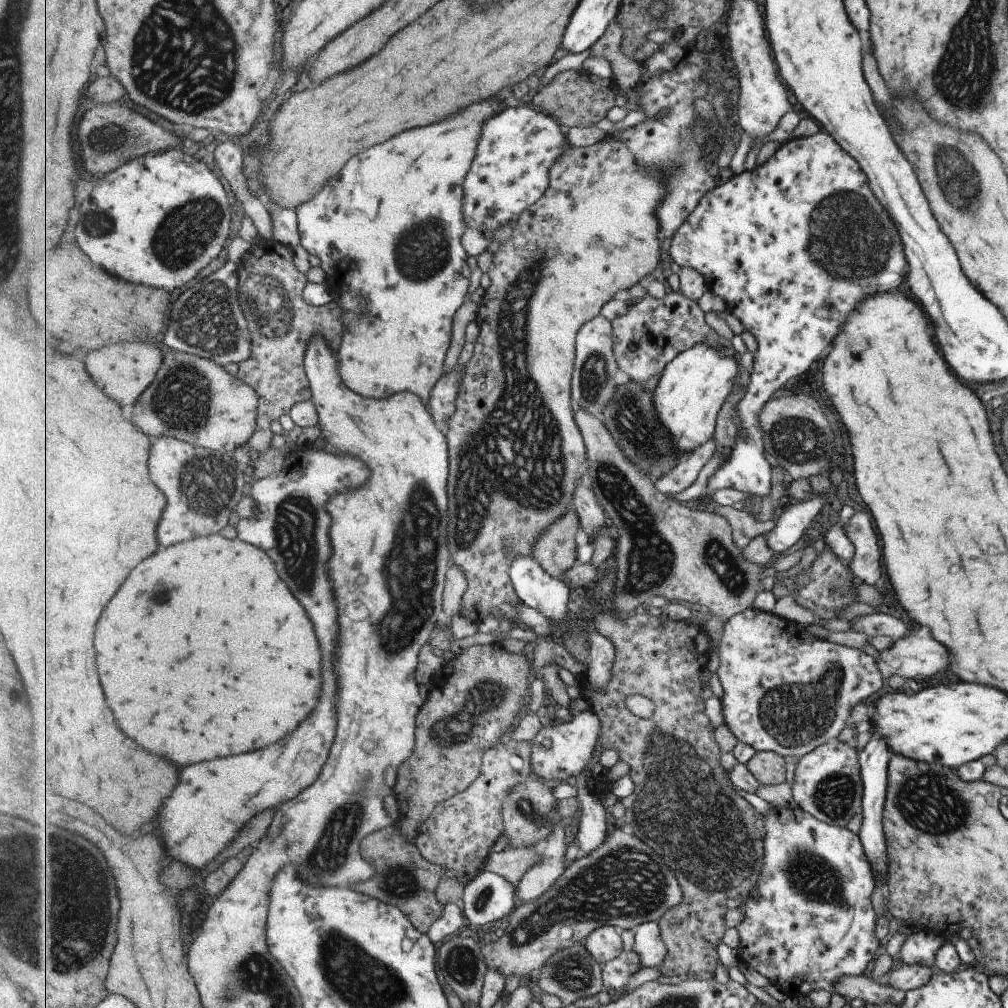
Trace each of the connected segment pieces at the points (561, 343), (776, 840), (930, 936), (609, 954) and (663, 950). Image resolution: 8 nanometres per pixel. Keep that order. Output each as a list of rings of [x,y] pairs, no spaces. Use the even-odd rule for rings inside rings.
[[[610,139],[598,142],[587,147],[573,147],[565,154],[550,170],[550,188],[535,206],[524,210],[520,214],[519,222],[512,224],[512,237],[503,244],[500,250],[495,251],[492,256],[492,264],[487,273],[491,283],[487,288],[483,301],[479,305],[477,324],[479,335],[473,343],[474,352],[471,360],[466,364],[464,371],[463,386],[457,401],[455,414],[447,420],[446,434],[450,440],[450,464],[451,464],[451,530],[449,530],[449,546],[451,549],[451,562],[453,566],[459,566],[468,580],[468,589],[463,597],[461,614],[473,620],[481,622],[484,618],[491,617],[493,610],[499,611],[499,616],[510,622],[517,621],[519,610],[515,604],[525,604],[519,594],[515,592],[515,584],[511,582],[511,564],[519,556],[531,556],[535,554],[535,546],[539,544],[539,538],[547,534],[559,518],[563,518],[569,510],[576,510],[575,490],[579,488],[579,482],[583,481],[589,472],[587,466],[587,450],[581,436],[581,430],[575,424],[573,408],[571,408],[571,382],[575,372],[575,348],[579,330],[583,324],[591,322],[593,318],[602,314],[602,308],[615,297],[623,295],[629,288],[633,288],[639,280],[653,274],[661,262],[661,222],[657,218],[657,210],[663,204],[667,196],[667,178],[669,174],[663,174],[659,168],[647,168],[641,166],[635,160],[635,154],[631,148],[619,139]]]
[[[772,806],[763,820],[767,829],[765,868],[756,887],[759,898],[750,897],[741,907],[743,921],[737,926],[741,939],[737,950],[739,961],[751,966],[787,996],[805,996],[813,990],[831,993],[835,982],[842,977],[863,975],[882,942],[875,937],[876,913],[869,901],[874,880],[862,841],[846,827],[819,822],[801,806],[794,809]]]
[[[925,930],[913,931],[906,935],[907,938],[899,950],[902,962],[905,965],[919,964],[933,969],[935,951],[941,946],[944,938],[935,932]]]
[[[608,924],[595,930],[585,940],[587,950],[591,952],[591,956],[603,966],[610,960],[624,954],[620,931],[619,928]]]
[[[647,922],[636,926],[633,950],[640,956],[640,964],[645,967],[665,965],[669,950],[663,938],[660,922]]]

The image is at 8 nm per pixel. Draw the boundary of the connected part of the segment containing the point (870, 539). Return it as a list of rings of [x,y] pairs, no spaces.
[[[854,512],[853,516],[843,524],[843,532],[854,548],[853,556],[846,564],[851,574],[869,585],[879,584],[881,554],[869,516],[865,512]]]

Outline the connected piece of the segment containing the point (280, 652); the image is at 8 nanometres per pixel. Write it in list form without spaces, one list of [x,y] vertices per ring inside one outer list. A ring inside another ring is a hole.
[[[221,534],[195,538],[191,542],[163,548],[157,554],[153,554],[151,558],[147,558],[147,562],[143,562],[143,566],[137,566],[131,572],[131,578],[127,578],[127,582],[123,584],[123,590],[119,590],[119,594],[115,596],[115,602],[111,602],[111,606],[107,606],[107,614],[103,614],[103,618],[99,620],[95,646],[99,650],[97,664],[99,664],[99,674],[103,676],[103,688],[105,688],[107,700],[111,702],[111,708],[115,710],[115,718],[119,720],[121,728],[129,736],[133,736],[137,742],[141,742],[147,750],[167,756],[185,766],[201,762],[201,760],[243,754],[243,752],[251,752],[251,750],[263,748],[267,744],[273,744],[273,742],[281,740],[283,736],[287,736],[289,732],[293,732],[299,726],[299,722],[305,720],[319,702],[321,648],[319,648],[313,624],[311,624],[305,608],[291,594],[291,590],[285,586],[285,582],[277,576],[273,560],[263,550],[259,550],[253,544],[241,542],[241,540],[227,540]]]

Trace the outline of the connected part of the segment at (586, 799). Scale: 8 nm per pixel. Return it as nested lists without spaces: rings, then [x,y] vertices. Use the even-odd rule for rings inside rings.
[[[586,787],[581,788],[579,798],[583,810],[576,840],[580,845],[579,855],[587,856],[607,840],[610,828],[606,808],[599,802],[599,797],[593,796]]]

